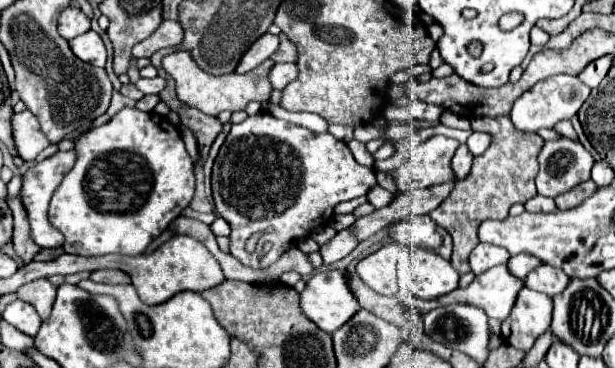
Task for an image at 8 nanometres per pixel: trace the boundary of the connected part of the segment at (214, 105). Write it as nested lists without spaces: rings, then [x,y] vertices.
[[[279,34],[281,38],[281,44],[271,56],[271,60],[265,60],[263,64],[259,64],[255,70],[247,72],[247,74],[225,74],[225,76],[211,76],[203,70],[199,70],[199,66],[193,62],[191,54],[179,50],[179,52],[173,52],[169,56],[163,58],[163,68],[167,74],[173,76],[175,80],[175,88],[177,88],[177,98],[187,104],[187,106],[193,106],[209,116],[217,116],[219,112],[223,110],[229,110],[229,112],[235,112],[235,110],[243,110],[247,102],[251,100],[257,100],[257,102],[263,102],[263,100],[269,100],[269,90],[271,90],[271,84],[269,84],[269,70],[274,63],[296,63],[297,62],[297,48],[295,44],[285,36],[285,34]]]

